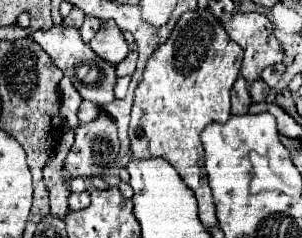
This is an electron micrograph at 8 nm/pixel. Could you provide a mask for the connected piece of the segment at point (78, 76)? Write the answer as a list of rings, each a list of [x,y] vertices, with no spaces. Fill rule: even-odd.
[[[53,25],[49,31],[35,31],[33,35],[33,41],[39,43],[43,47],[45,53],[51,55],[51,59],[55,61],[55,65],[73,81],[75,89],[81,93],[83,99],[89,99],[97,105],[107,105],[115,99],[115,83],[117,83],[117,73],[115,73],[115,67],[105,63],[105,59],[97,57],[93,53],[93,49],[83,43],[81,35],[79,35],[79,29],[75,27],[61,27],[61,25]]]

